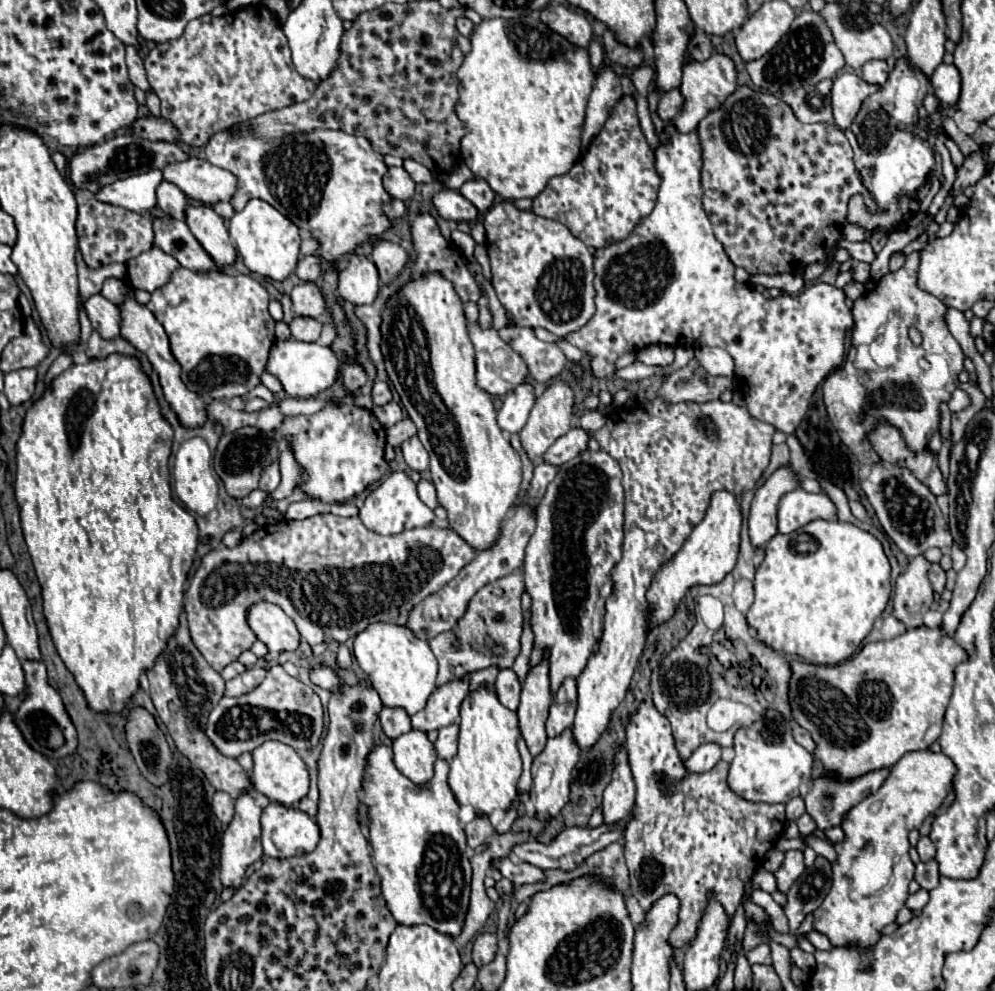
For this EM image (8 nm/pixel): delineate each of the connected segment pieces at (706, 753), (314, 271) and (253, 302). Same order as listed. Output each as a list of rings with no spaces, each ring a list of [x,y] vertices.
[[[703,744],[699,746],[689,760],[685,760],[685,766],[693,772],[707,772],[721,760],[721,746],[719,744]]]
[[[303,256],[295,268],[295,276],[303,282],[315,282],[321,276],[321,262],[317,256]]]
[[[177,268],[173,270],[169,282],[163,286],[163,288],[157,288],[153,294],[151,294],[151,300],[147,304],[147,308],[155,314],[155,318],[163,324],[167,336],[169,336],[169,342],[171,342],[171,352],[173,356],[177,358],[177,362],[181,364],[181,378],[185,382],[185,386],[193,392],[197,392],[199,396],[203,396],[205,400],[231,400],[235,396],[243,396],[247,394],[251,388],[255,388],[261,380],[259,376],[263,374],[265,370],[265,354],[269,354],[269,346],[273,346],[275,342],[275,320],[271,318],[271,314],[267,312],[267,304],[269,304],[269,294],[267,290],[257,282],[253,280],[251,276],[247,274],[225,274],[225,272],[217,272],[217,270],[209,270],[209,272],[193,272],[189,268]]]

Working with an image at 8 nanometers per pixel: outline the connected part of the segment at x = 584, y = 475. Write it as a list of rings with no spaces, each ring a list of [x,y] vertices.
[[[585,450],[559,466],[555,480],[547,486],[537,506],[537,528],[529,540],[523,564],[535,636],[529,666],[533,668],[547,658],[551,694],[557,694],[567,678],[579,678],[587,658],[597,652],[605,600],[613,590],[611,570],[621,560],[623,504],[617,460],[607,452]]]

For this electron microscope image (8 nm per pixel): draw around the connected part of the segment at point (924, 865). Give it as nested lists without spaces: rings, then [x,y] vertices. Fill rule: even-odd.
[[[929,860],[929,862],[919,862],[917,864],[917,870],[915,870],[915,880],[919,882],[919,886],[927,892],[931,892],[937,884],[939,884],[939,864],[937,860]]]

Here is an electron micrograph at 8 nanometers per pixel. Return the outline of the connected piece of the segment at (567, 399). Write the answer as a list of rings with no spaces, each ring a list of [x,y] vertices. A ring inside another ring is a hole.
[[[551,382],[549,388],[535,400],[535,406],[529,414],[529,420],[525,424],[525,428],[519,432],[521,438],[521,446],[527,452],[531,462],[539,462],[543,460],[543,454],[547,452],[547,448],[561,436],[565,436],[571,430],[573,424],[573,388],[565,382]]]

